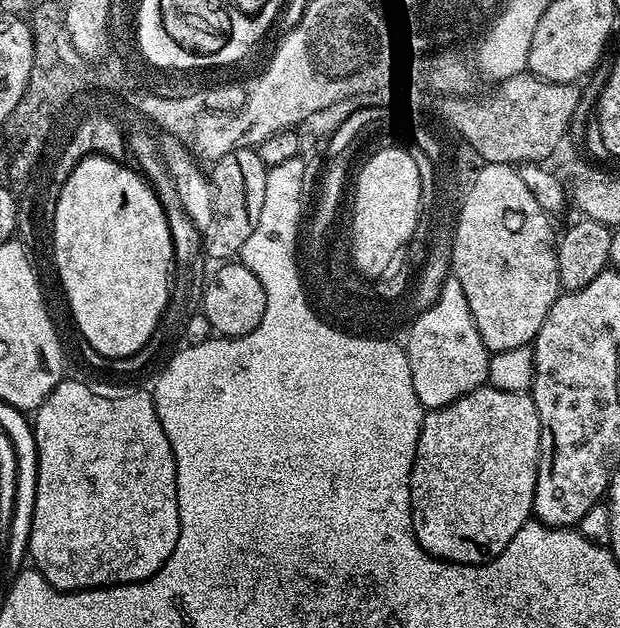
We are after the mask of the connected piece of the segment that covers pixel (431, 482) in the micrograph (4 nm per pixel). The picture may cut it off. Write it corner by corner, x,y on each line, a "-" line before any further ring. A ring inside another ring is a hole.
484,386
457,398
443,408
432,408
423,417
421,434
415,451
415,461
411,471
411,521
415,537
420,546
430,556
439,560
450,560
453,564
486,564
488,560
497,558
509,542
513,542
513,534
521,530
533,516
533,494
537,486
537,470
539,469
539,415
533,398
527,392
510,392

